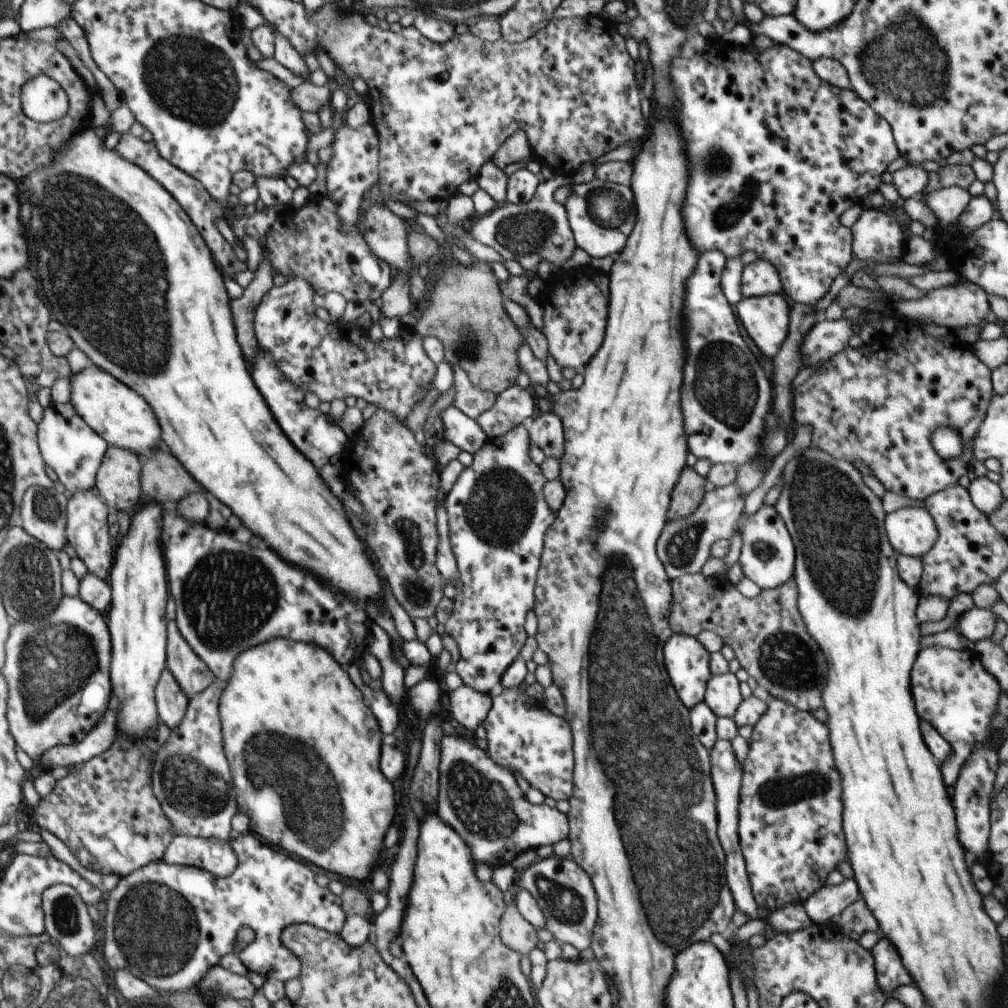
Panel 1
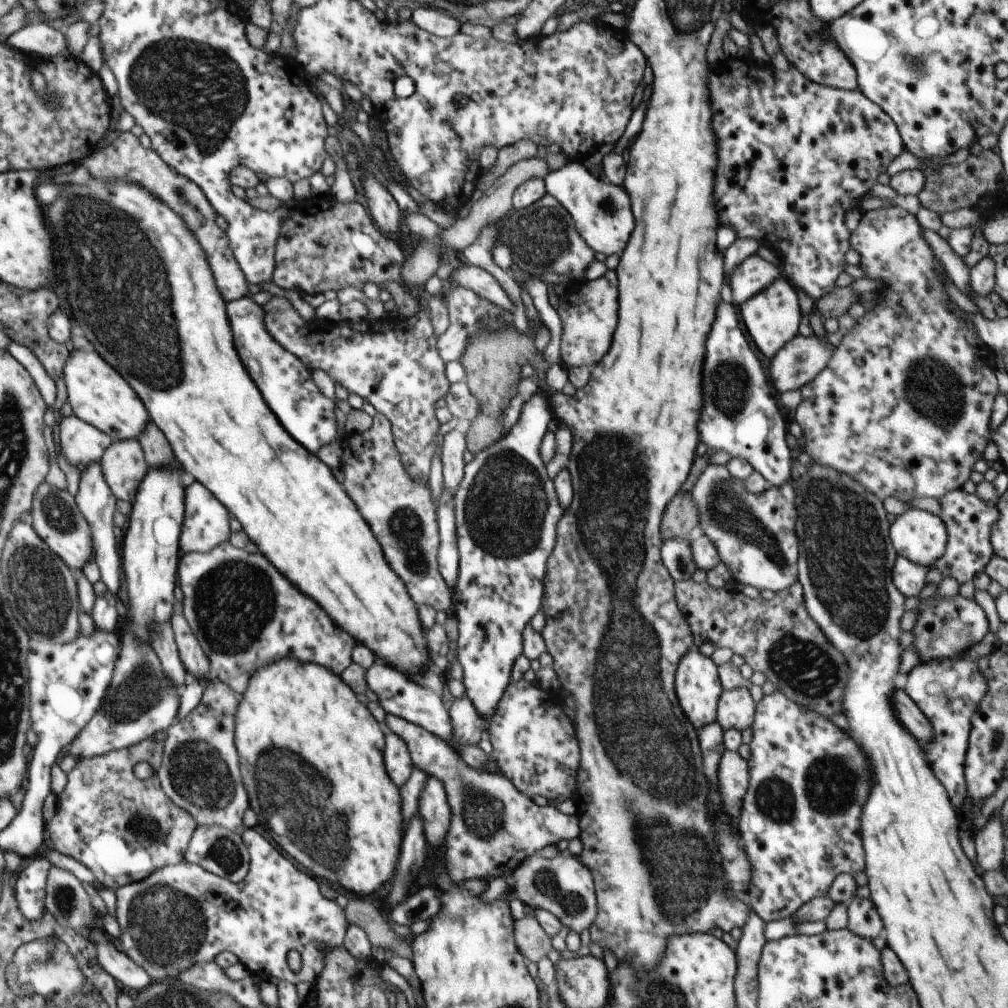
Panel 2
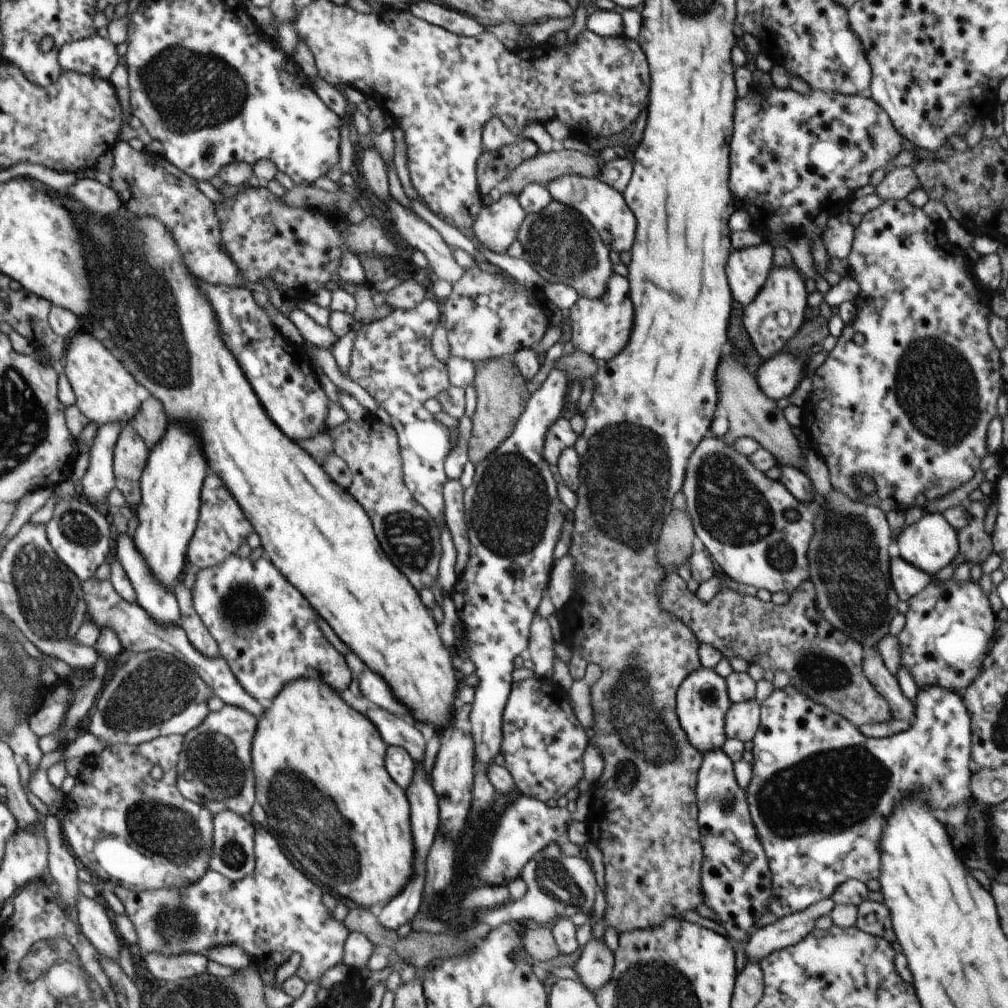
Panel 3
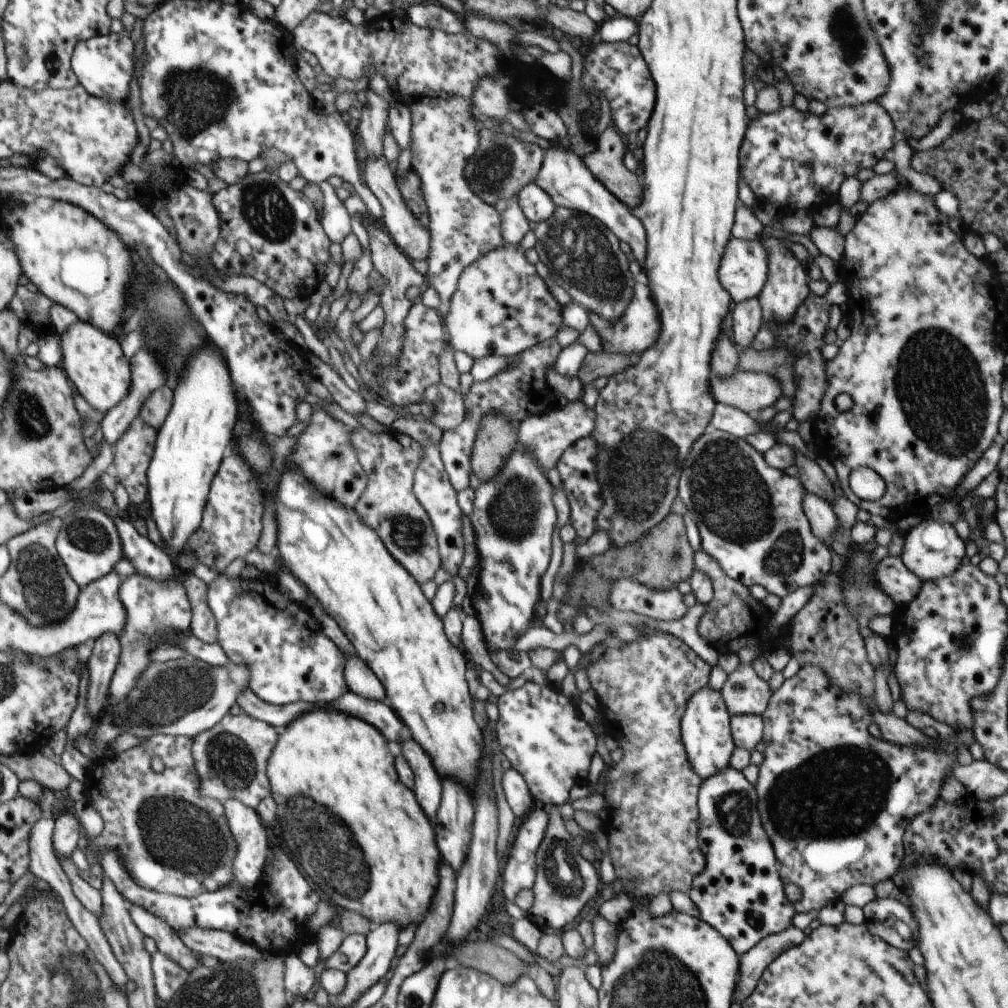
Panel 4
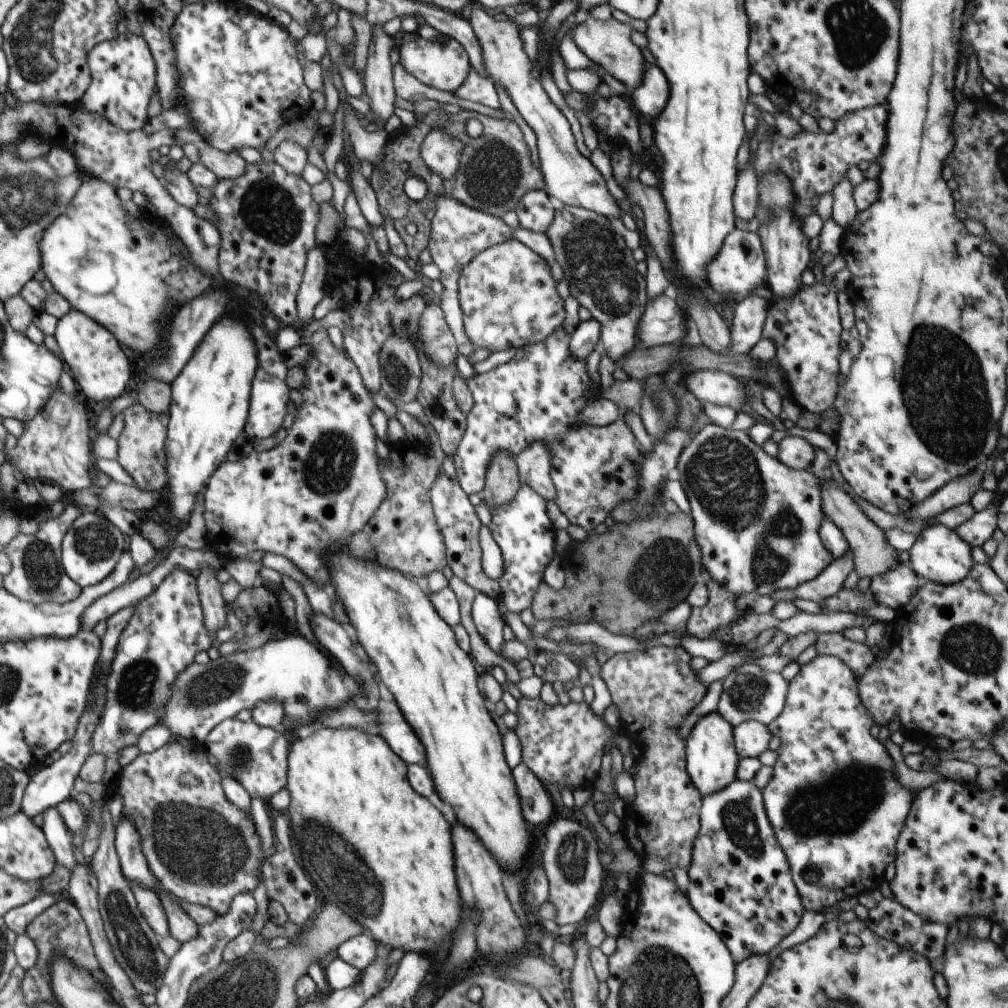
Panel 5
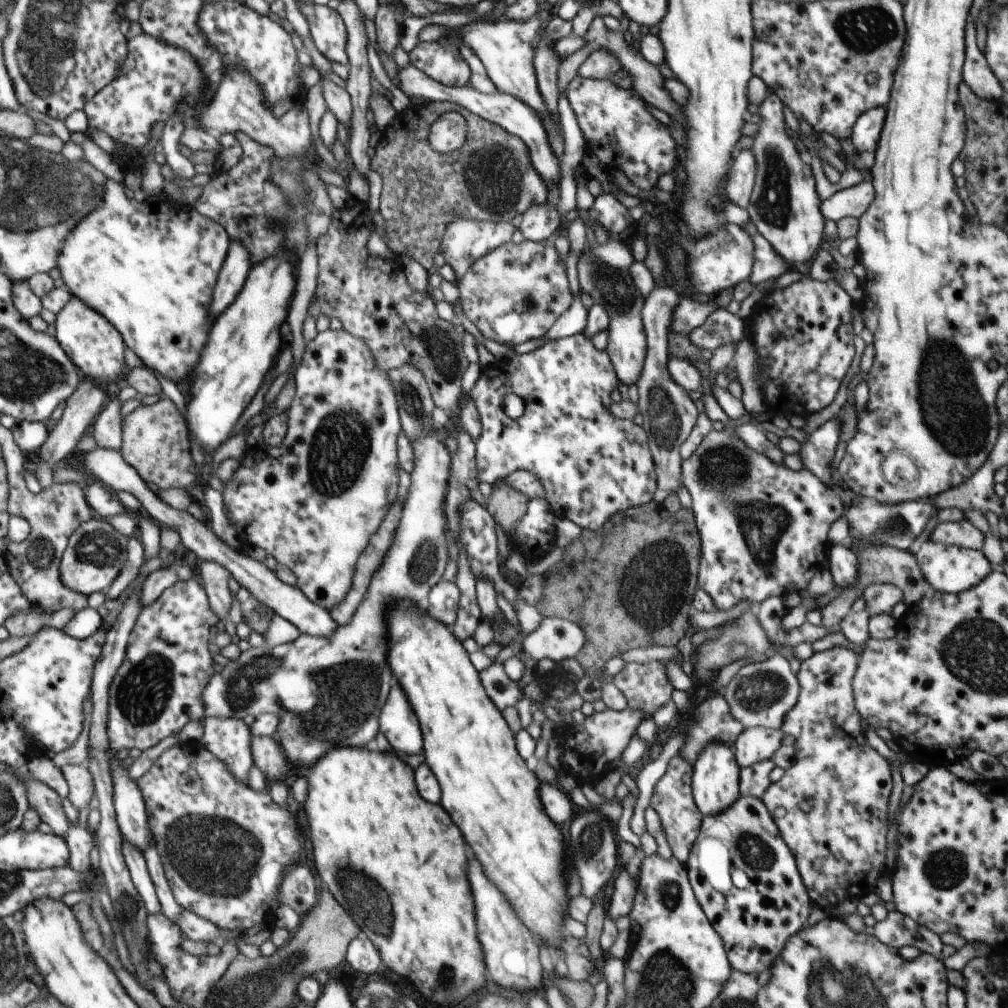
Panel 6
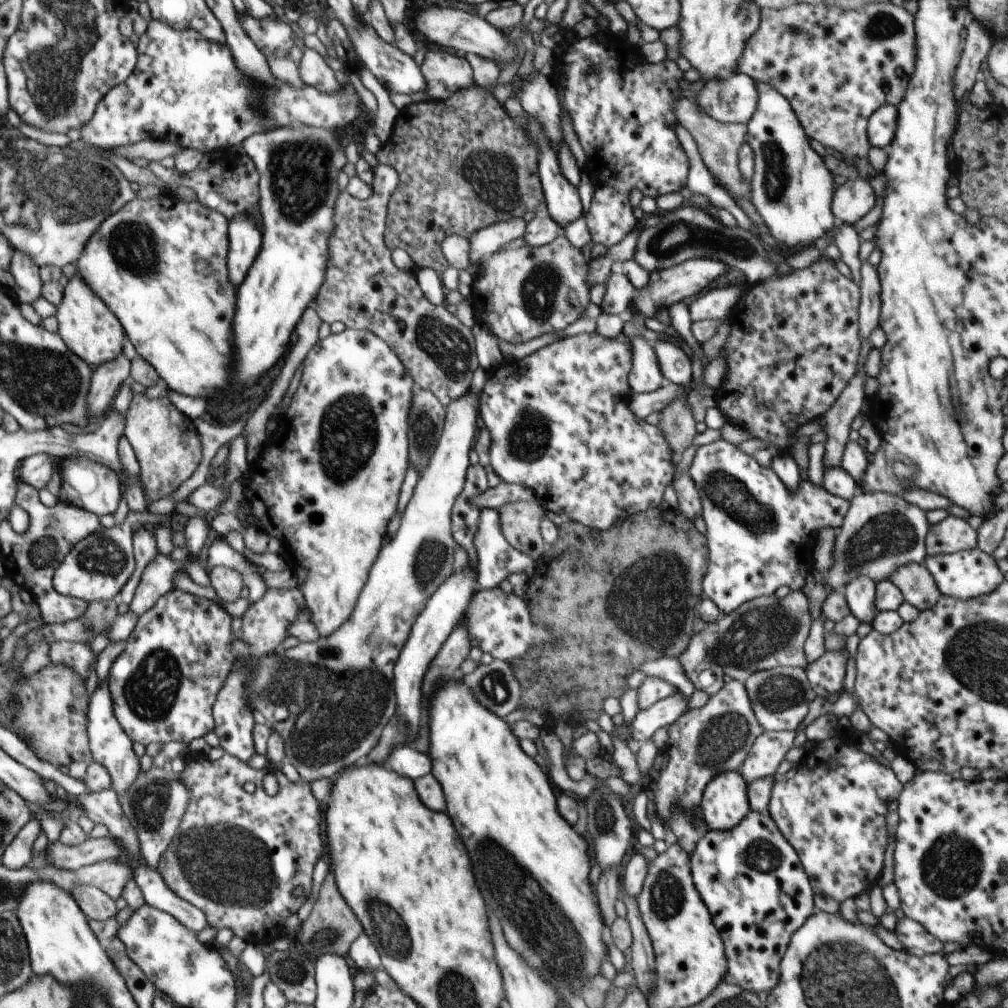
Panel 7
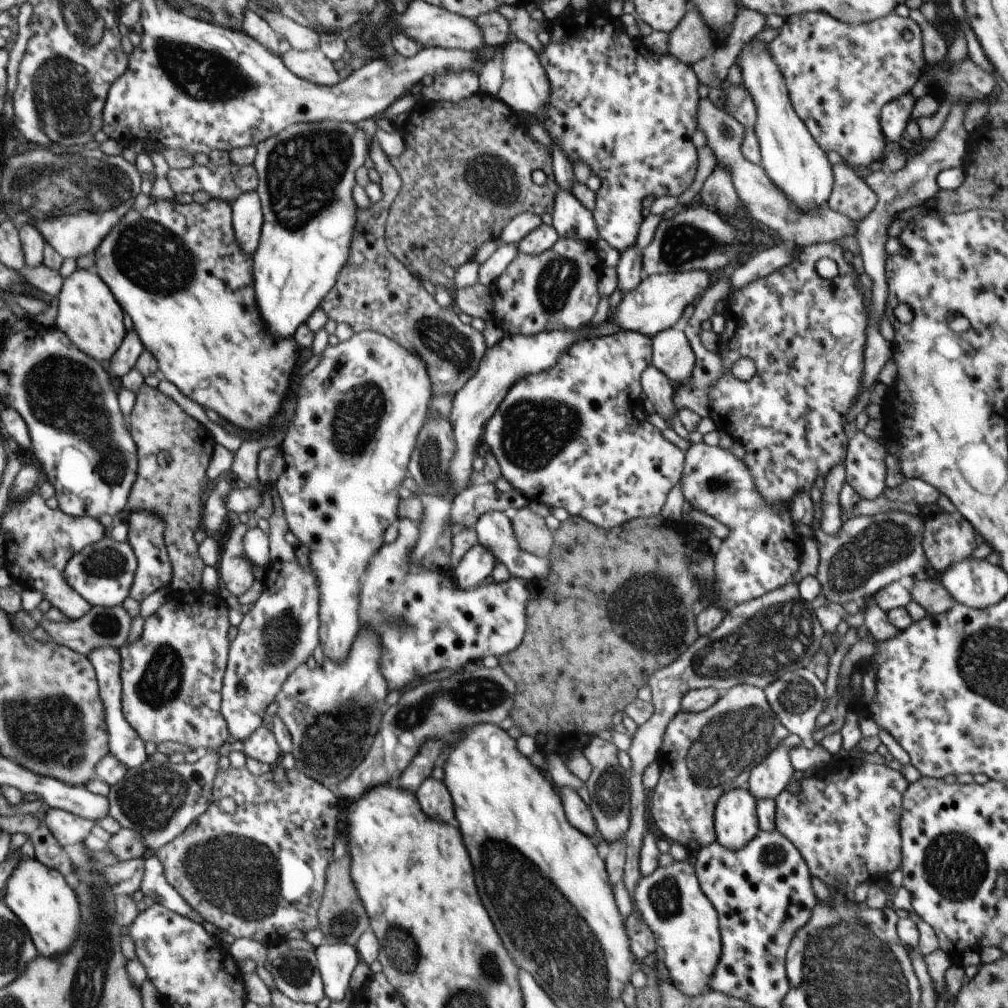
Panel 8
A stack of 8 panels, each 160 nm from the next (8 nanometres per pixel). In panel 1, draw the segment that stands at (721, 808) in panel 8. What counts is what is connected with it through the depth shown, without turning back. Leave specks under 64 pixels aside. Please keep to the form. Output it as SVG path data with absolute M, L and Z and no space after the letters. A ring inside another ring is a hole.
M674 633L664 645L665 667L680 700L693 709L703 702L712 676L709 652L694 637Z

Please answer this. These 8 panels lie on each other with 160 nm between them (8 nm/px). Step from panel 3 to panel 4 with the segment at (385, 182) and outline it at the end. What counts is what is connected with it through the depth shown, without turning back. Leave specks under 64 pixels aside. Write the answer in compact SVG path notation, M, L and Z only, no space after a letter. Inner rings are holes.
M369 87L366 89L366 103L359 109L359 124L357 133L360 134L368 157L383 154L383 140L386 136L386 126L389 124L390 103Z

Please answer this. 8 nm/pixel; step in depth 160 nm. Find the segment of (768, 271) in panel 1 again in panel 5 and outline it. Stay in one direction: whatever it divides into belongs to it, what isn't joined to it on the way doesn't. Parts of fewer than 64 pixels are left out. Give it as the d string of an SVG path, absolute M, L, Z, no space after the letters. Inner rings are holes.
M740 229L732 230L732 234L726 236L720 252L706 266L708 284L720 294L732 292L735 294L734 298L737 302L750 295L759 284L766 282L766 276L765 252L759 234Z

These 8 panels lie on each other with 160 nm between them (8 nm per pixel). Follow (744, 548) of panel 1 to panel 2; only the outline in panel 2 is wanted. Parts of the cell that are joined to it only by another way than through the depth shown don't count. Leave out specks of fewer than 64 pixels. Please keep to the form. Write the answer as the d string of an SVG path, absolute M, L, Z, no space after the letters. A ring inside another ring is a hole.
M708 463L702 470L692 490L689 492L699 512L699 526L704 534L717 546L722 563L726 564L734 576L734 581L741 584L750 584L758 590L773 590L775 593L783 591L798 581L798 568L796 564L799 559L799 538L796 536L796 491L792 487L792 478L780 486L769 486L764 492L754 494L747 489L745 480L735 479L726 465ZM726 529L737 533L739 538L739 549L735 552L726 552L718 546L716 534Z

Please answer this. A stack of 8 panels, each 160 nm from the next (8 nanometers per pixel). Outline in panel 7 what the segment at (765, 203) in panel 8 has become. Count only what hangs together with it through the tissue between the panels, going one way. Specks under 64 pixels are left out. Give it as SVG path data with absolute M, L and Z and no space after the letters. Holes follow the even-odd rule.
M680 98L675 104L676 118L679 124L695 138L703 163L708 167L714 178L718 178L728 192L750 200L751 180L746 180L739 169L739 150L749 134L747 123L723 123L710 116L694 100Z

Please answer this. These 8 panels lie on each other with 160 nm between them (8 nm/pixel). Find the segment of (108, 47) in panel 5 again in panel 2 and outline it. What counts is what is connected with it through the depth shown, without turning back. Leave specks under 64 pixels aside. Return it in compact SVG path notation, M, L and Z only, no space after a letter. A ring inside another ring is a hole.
M32 21L18 32L9 35L6 44L27 55L40 57L69 57L72 55L67 36L42 21Z

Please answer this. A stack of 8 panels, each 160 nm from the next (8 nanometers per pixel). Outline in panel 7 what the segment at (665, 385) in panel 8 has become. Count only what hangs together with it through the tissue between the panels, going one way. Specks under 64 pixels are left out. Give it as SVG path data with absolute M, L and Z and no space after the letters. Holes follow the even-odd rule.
M631 337L631 343L633 367L628 378L633 393L648 394L658 390L665 380L652 343L642 337Z

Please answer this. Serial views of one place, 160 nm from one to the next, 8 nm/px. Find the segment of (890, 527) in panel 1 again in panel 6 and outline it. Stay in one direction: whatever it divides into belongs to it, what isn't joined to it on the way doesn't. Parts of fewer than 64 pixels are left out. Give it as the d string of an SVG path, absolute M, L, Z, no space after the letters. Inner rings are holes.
M925 540L914 556L929 586L943 593L958 594L967 591L980 584L980 581L992 572L991 562L984 556L983 551L956 545L946 546L932 540Z

